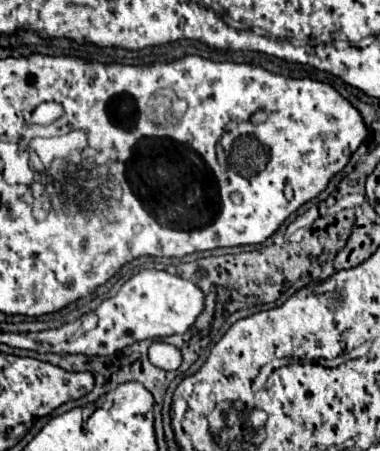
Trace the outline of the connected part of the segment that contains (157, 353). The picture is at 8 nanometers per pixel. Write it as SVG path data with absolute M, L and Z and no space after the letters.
M154 342L148 350L148 358L156 368L162 368L162 370L178 370L182 362L180 352L176 352L172 346L164 342Z

